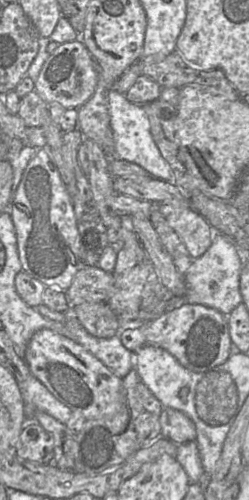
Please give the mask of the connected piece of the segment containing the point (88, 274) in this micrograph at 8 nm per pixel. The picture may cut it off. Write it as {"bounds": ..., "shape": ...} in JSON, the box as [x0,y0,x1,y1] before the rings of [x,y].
{"bounds":[65,266,114,306],"shape":[[[82,266],[76,273],[71,286],[65,290],[71,306],[84,302],[106,302],[114,285],[112,273],[96,266]]]}

